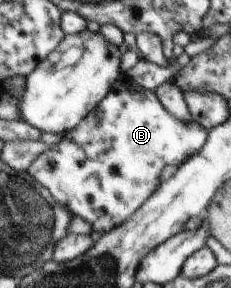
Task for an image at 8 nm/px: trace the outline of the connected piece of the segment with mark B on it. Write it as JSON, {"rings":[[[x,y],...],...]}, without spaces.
{"rings":[[[124,75],[112,84],[110,92],[100,100],[96,109],[72,132],[63,134],[58,144],[50,145],[46,152],[42,152],[30,164],[27,172],[70,214],[90,222],[90,236],[98,238],[133,216],[158,189],[162,170],[170,164],[182,165],[190,156],[202,150],[208,137],[209,131],[202,128],[200,122],[178,120],[162,106],[155,91],[135,85]]]}

